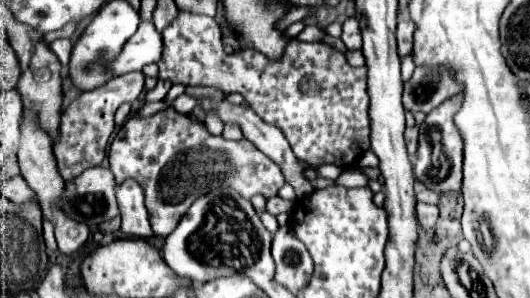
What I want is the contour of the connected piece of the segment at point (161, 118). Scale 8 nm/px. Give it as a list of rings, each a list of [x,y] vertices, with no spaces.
[[[174,108],[160,110],[146,118],[130,116],[110,144],[108,162],[116,180],[134,178],[144,184],[150,226],[160,238],[166,238],[178,226],[180,218],[198,196],[222,182],[234,180],[234,188],[246,198],[254,194],[262,194],[264,198],[276,196],[278,188],[286,182],[280,166],[268,160],[250,140],[242,138],[240,142],[232,142],[210,136],[204,124],[192,122]]]

